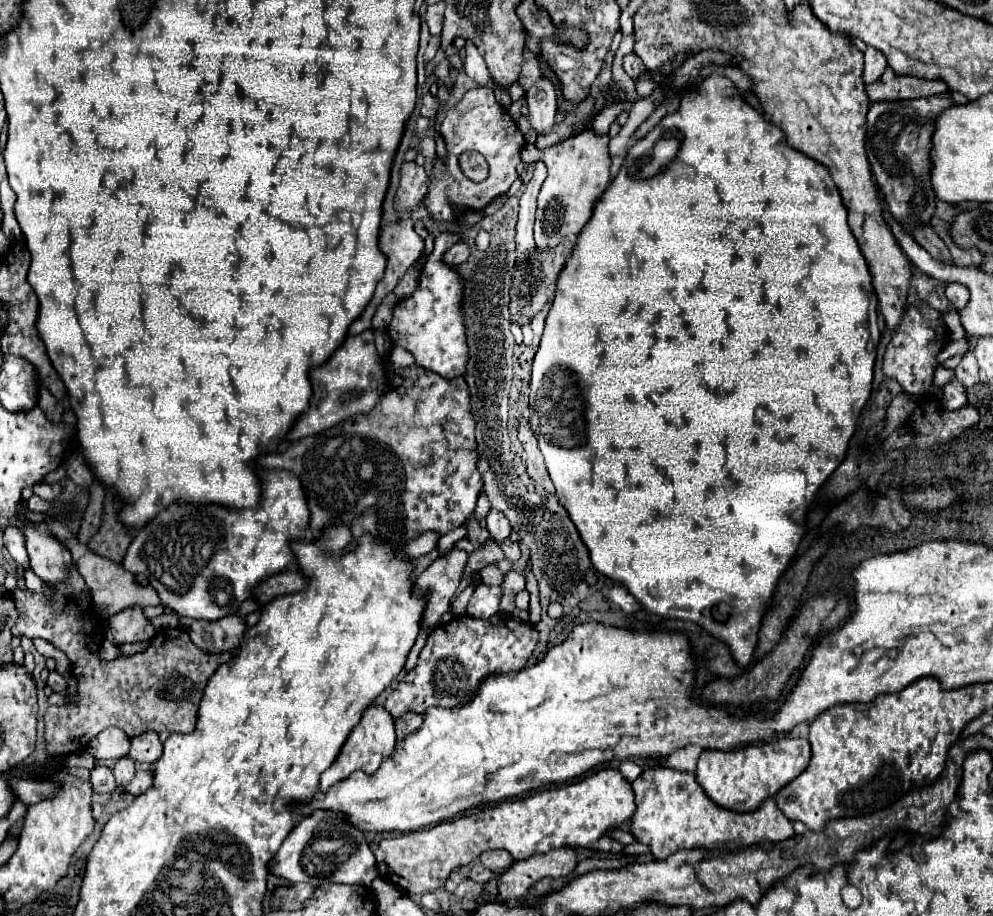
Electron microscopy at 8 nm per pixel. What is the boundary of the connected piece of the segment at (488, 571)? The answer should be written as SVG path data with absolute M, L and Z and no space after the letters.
M494 564L487 565L480 570L480 575L482 582L488 586L501 585L504 577L501 570Z

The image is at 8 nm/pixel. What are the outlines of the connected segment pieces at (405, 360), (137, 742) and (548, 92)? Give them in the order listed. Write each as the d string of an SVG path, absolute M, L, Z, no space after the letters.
M394 346L390 353L391 361L402 367L411 366L415 363L414 357L407 350Z
M144 732L132 738L130 758L140 764L154 764L162 756L162 742L156 732Z
M540 76L534 86L526 92L530 108L530 122L538 134L548 132L556 116L556 88L548 76Z

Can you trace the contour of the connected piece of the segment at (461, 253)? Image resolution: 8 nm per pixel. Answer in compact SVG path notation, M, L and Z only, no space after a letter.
M458 242L442 256L442 262L450 264L450 266L458 266L468 258L468 254L470 254L470 246L464 244L464 242Z

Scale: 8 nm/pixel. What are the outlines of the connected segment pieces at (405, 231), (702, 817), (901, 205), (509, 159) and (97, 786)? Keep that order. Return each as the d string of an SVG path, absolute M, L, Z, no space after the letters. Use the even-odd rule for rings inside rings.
M398 220L398 222L392 222L392 224L388 224L388 226L384 226L384 228L380 230L378 248L380 248L380 252L382 252L382 254L386 256L386 260L388 260L384 278L378 282L378 288L376 288L376 292L374 292L370 304L366 306L366 310L364 310L364 312L352 322L352 326L348 328L348 336L360 334L360 332L364 332L364 330L370 328L370 322L372 322L372 316L374 316L378 304L384 300L384 296L386 296L390 290L394 290L394 286L396 286L396 284L400 282L400 278L404 276L404 272L420 258L420 254L422 254L422 250L424 250L424 240L414 232L412 220Z
M668 766L644 770L632 784L636 794L636 812L630 818L630 832L638 842L646 844L658 860L668 858L678 850L712 850L718 844L722 844L724 850L740 850L762 840L782 842L794 836L792 822L778 810L774 798L764 800L754 812L726 810L706 796L690 772L678 772Z
M950 92L890 104L870 104L866 122L866 156L890 212L906 232L930 222L930 216L936 210L936 194L932 190L932 136L936 132L938 114L950 106L954 106Z
M472 88L464 94L464 98L446 112L446 118L442 120L440 134L446 142L446 162L442 158L434 158L434 168L428 184L428 196L426 196L426 210L434 222L452 222L456 218L456 212L466 210L484 210L490 202L494 202L498 196L506 194L510 184L518 178L516 166L520 162L520 152L526 144L524 134L512 120L512 116L496 102L494 90L490 88ZM466 150L480 152L488 166L490 174L484 182L472 182L468 180L460 166L458 156ZM454 206L454 214L452 214Z
M96 766L92 770L92 788L98 794L112 794L116 790L112 768L108 768L108 766Z

